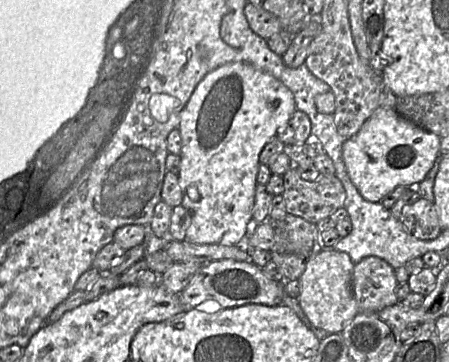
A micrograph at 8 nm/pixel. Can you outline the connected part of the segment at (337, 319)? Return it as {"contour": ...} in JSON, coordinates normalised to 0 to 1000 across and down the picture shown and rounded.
{"contour":[[[722,685],[682,732],[666,768],[666,840],[690,892],[731,923],[759,920],[800,865],[784,801],[786,724],[780,707],[739,685]]]}

